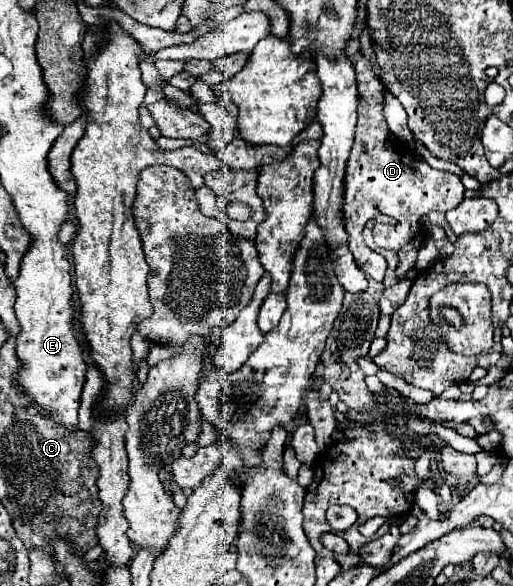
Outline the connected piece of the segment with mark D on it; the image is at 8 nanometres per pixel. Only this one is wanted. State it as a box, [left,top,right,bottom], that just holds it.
[345,54,463,282]

